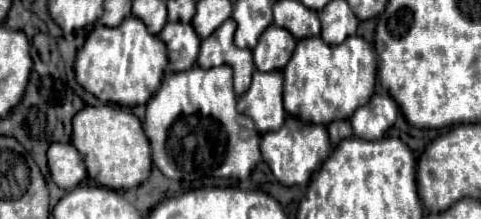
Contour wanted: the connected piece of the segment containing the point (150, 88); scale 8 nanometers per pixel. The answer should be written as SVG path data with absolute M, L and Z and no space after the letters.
M125 17L119 27L97 25L77 51L75 79L85 91L93 93L103 103L117 103L123 107L143 105L157 91L167 65L165 43L149 35L147 27L137 17Z

